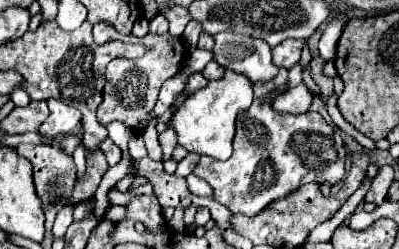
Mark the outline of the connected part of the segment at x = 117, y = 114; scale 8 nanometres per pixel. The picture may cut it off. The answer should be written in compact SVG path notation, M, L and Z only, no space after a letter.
M97 22L93 26L93 38L97 44L105 44L111 40L133 40L133 42L141 42L141 44L151 46L151 50L139 60L113 58L107 64L107 72L105 72L107 82L103 88L103 102L97 108L97 120L103 124L119 120L131 130L139 130L139 128L141 128L141 132L147 130L147 126L153 120L153 106L157 102L163 82L167 78L175 76L183 64L183 42L179 38L173 38L171 34L169 34L169 46L167 46L167 38L163 34L147 34L145 38L137 40L131 34L129 36L119 34L109 22Z

